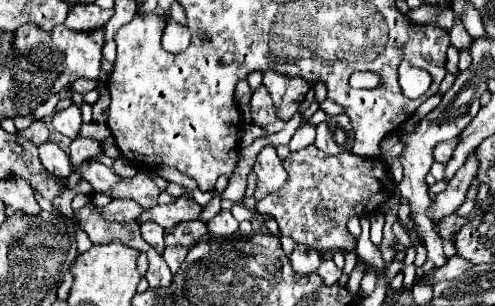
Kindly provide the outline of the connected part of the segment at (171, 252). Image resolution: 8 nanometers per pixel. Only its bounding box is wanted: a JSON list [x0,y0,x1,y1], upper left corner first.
[163,247,187,273]

